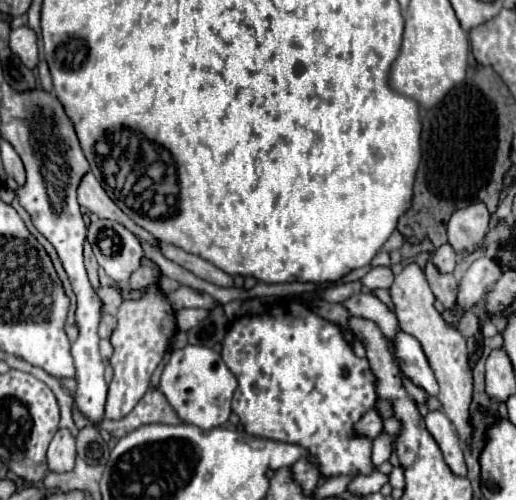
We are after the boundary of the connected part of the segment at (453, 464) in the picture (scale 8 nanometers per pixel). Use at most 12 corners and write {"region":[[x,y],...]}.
{"region":[[442,411],[424,417],[450,471],[466,477],[462,441]]}

